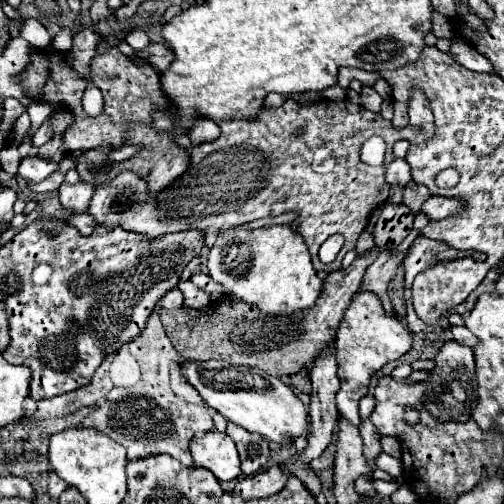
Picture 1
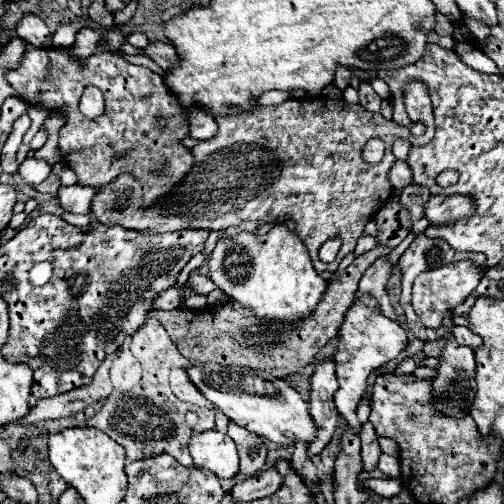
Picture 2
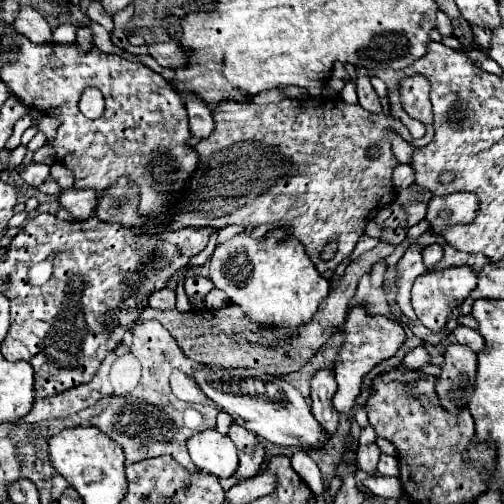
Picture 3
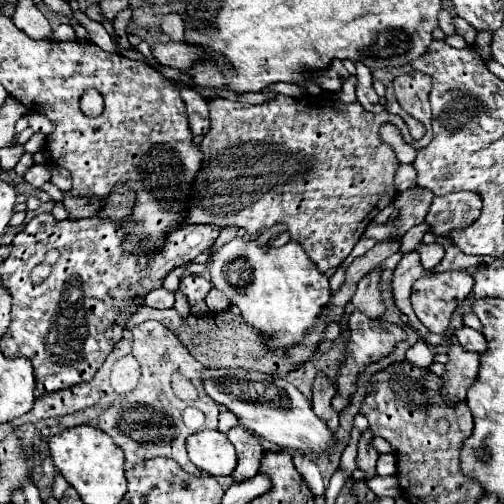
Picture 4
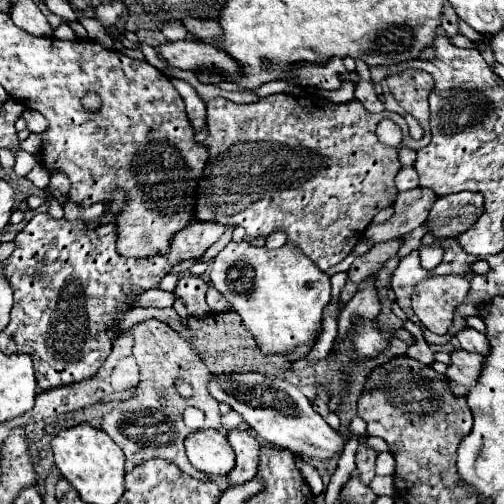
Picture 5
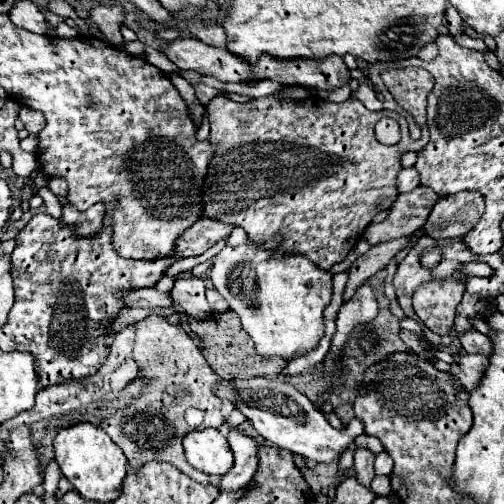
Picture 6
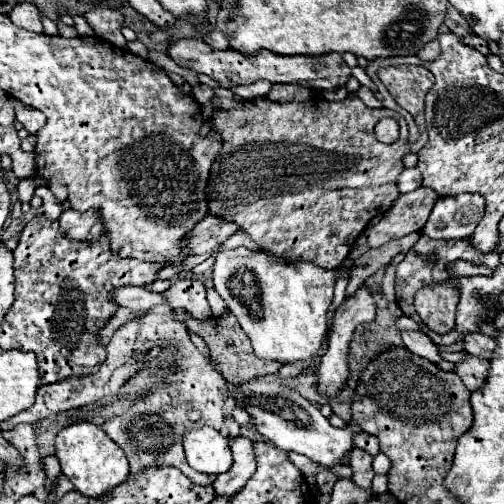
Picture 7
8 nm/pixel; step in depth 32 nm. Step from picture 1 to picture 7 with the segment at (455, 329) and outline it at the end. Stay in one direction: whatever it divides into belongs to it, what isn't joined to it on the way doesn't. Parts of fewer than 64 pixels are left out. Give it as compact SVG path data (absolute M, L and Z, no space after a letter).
M470 332L464 336L464 350L468 354L484 356L486 360L490 360L494 354L494 348L496 348L496 342L490 336L484 336L480 332Z

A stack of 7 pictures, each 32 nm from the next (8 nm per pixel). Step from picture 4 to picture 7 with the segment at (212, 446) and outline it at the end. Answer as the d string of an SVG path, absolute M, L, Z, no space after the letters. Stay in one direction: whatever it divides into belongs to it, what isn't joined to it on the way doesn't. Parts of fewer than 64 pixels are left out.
M202 426L184 434L184 450L188 464L204 474L224 474L232 466L228 438L214 428Z

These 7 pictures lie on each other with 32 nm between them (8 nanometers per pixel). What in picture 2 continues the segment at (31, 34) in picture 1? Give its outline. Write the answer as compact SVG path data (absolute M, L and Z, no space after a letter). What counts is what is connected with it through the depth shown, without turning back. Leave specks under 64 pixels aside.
M26 14L18 26L16 32L22 40L26 40L28 44L36 46L36 48L50 48L52 46L52 36L48 32L48 26L44 24L44 20L40 20L38 16Z

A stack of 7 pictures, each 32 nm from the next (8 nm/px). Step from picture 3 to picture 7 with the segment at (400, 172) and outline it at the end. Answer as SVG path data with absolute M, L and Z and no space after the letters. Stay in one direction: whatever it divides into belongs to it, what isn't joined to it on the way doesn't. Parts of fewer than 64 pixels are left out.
M406 168L406 170L402 170L400 178L396 180L396 186L398 186L398 190L400 190L402 194L412 192L412 190L418 188L420 184L422 184L422 176L420 176L418 168Z

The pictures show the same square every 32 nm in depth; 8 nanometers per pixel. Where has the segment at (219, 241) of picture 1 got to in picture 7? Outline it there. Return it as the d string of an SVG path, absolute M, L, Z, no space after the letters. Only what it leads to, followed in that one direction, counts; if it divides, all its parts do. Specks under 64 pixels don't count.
M238 246L216 254L212 280L216 292L252 340L254 354L290 364L296 360L308 362L320 348L326 338L326 310L332 302L336 276L348 274L350 266L352 262L346 260L346 266L338 272L322 270L306 260L284 260L264 250Z

